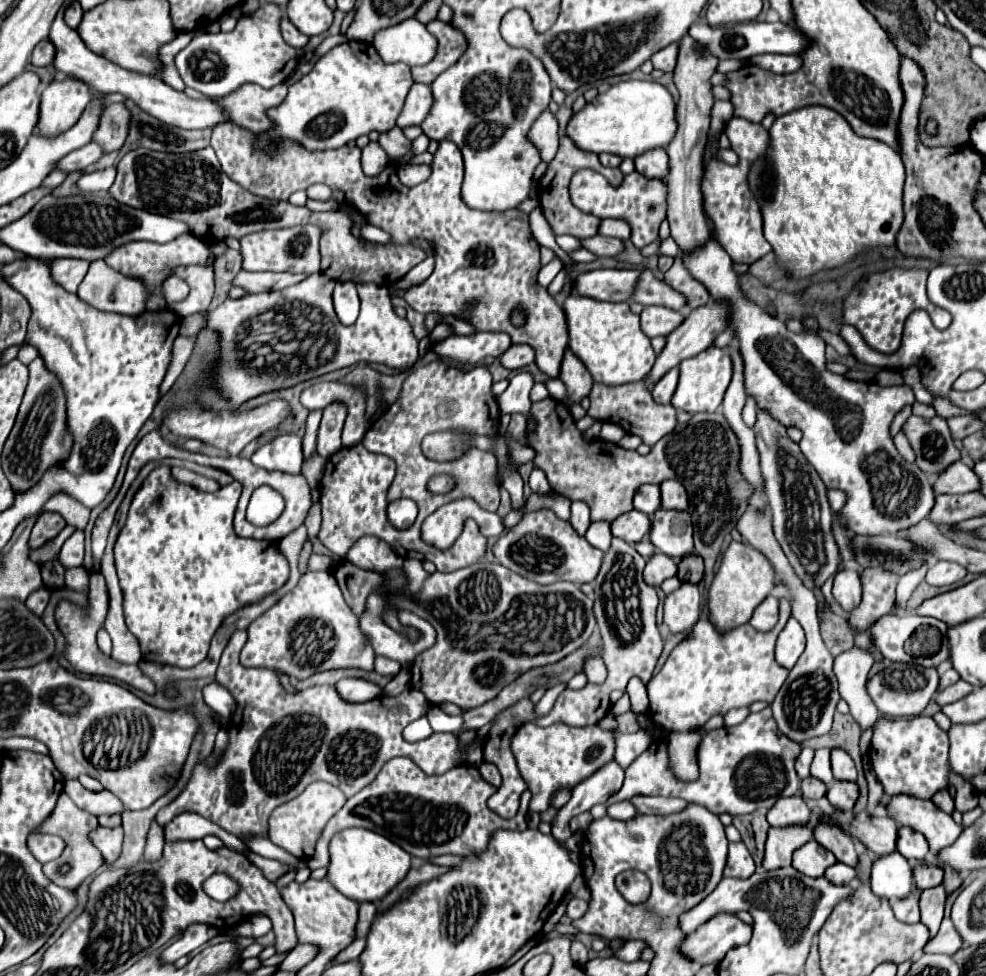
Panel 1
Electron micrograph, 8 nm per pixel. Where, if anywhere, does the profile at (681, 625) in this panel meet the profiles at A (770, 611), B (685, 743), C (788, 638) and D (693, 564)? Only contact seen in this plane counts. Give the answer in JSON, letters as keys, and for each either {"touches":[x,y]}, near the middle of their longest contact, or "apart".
{"A":"apart","B":{"touches":[692,628]},"C":"apart","D":{"touches":[690,583]}}

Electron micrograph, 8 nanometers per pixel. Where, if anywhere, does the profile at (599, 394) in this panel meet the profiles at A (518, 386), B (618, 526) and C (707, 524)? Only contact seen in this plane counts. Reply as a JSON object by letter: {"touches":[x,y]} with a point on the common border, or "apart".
{"A":"apart","B":"apart","C":{"touches":[665,435]}}

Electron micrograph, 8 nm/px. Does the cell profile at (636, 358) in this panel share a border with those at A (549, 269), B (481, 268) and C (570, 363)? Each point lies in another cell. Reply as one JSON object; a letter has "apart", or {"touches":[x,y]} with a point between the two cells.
{"A":"apart","B":{"touches":[566,323]},"C":{"touches":[582,363]}}

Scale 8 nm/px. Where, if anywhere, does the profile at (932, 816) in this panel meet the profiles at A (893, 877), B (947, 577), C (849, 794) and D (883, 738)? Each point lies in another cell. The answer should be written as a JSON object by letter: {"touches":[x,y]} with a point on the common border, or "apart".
{"A":"apart","B":"apart","C":"apart","D":{"touches":[909,794]}}

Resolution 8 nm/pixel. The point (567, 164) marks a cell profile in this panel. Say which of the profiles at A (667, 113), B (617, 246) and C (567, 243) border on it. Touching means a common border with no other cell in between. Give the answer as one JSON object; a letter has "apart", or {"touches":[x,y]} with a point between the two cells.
{"A":{"touches":[579,146]},"B":{"touches":[589,237]},"C":{"touches":[570,235]}}

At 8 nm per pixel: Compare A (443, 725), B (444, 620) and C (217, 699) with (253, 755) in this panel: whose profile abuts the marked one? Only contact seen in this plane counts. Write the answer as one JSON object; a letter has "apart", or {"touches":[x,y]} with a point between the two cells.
{"A":{"touches":[447,731]},"B":{"touches":[422,693]},"C":{"touches":[230,695]}}

